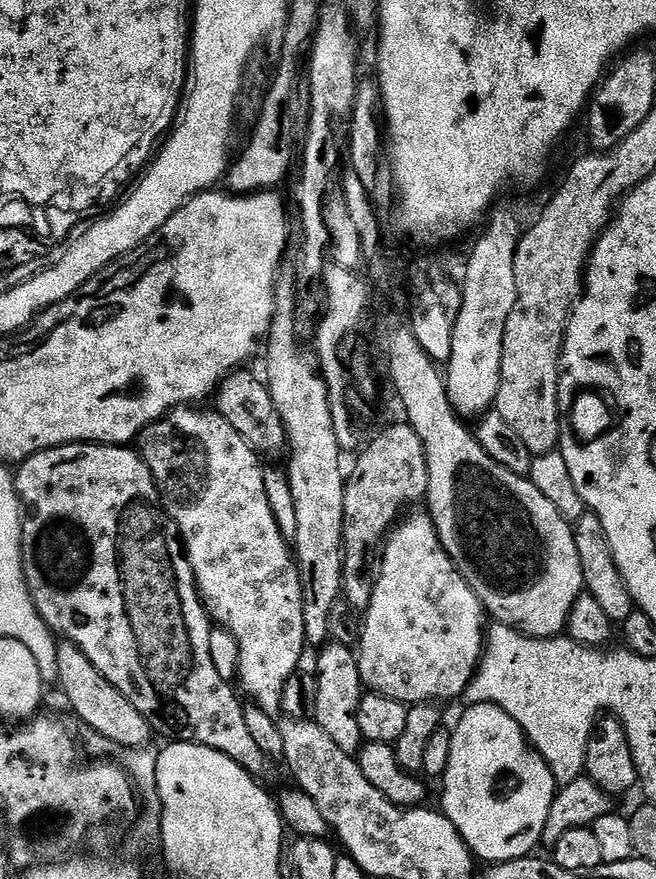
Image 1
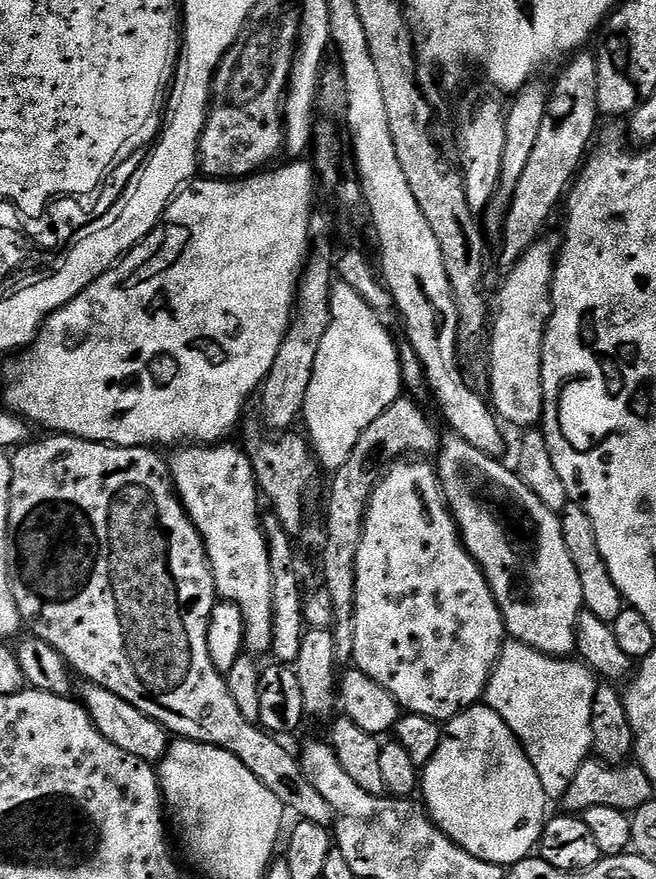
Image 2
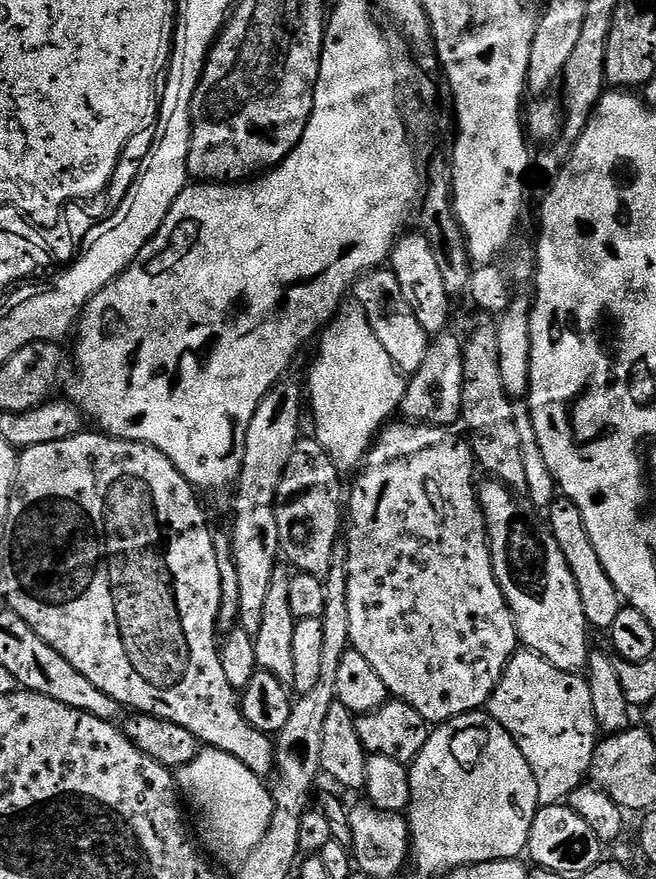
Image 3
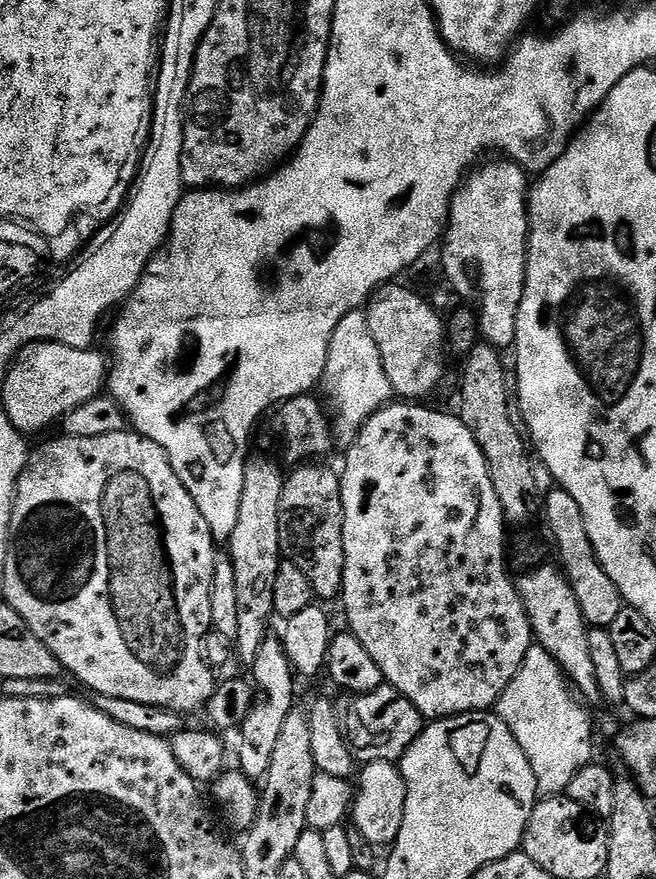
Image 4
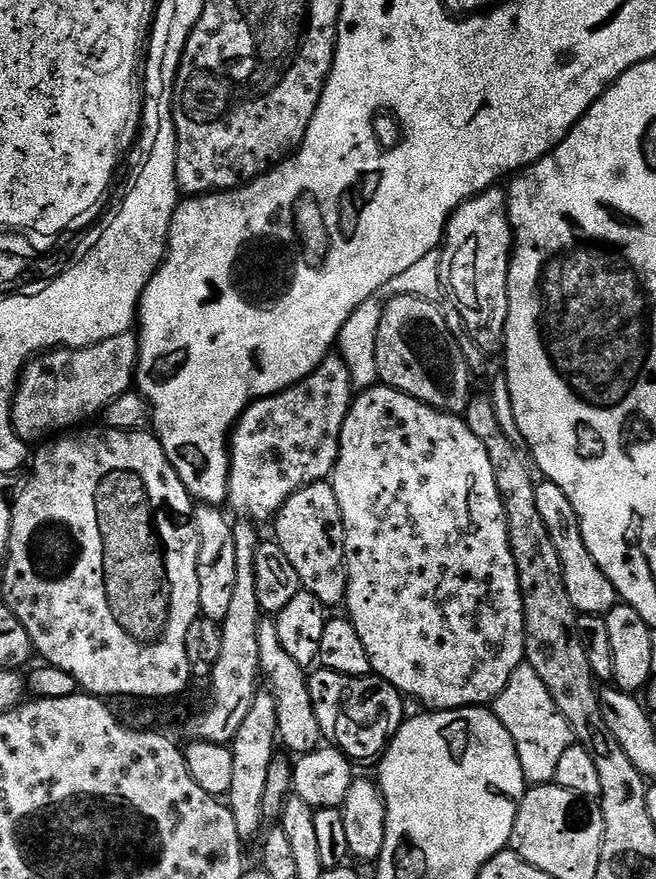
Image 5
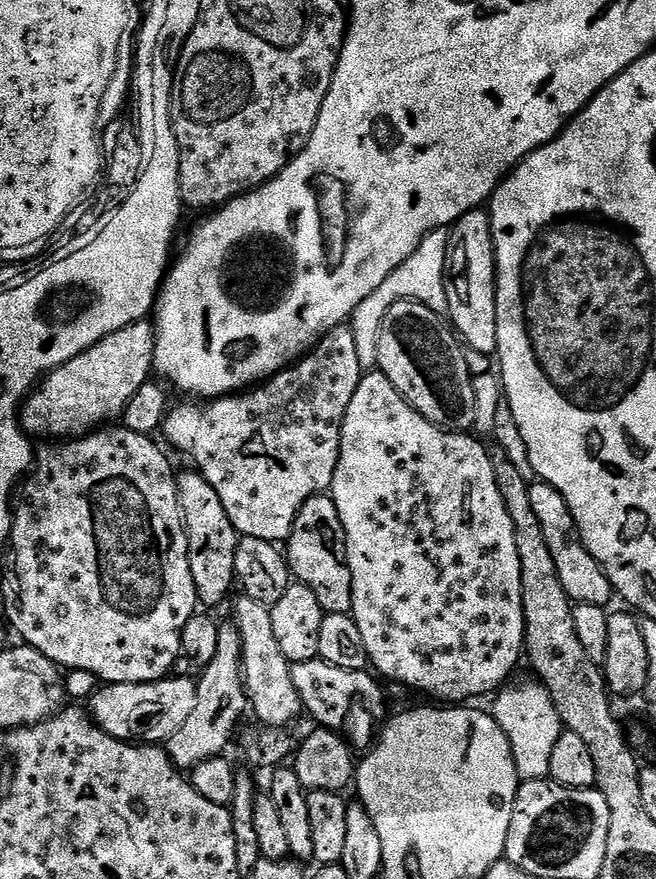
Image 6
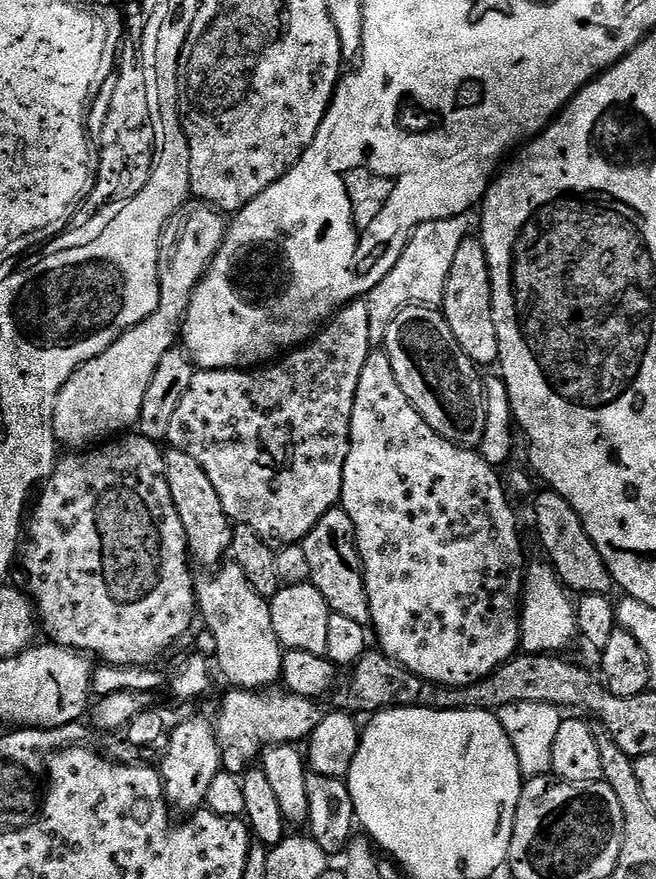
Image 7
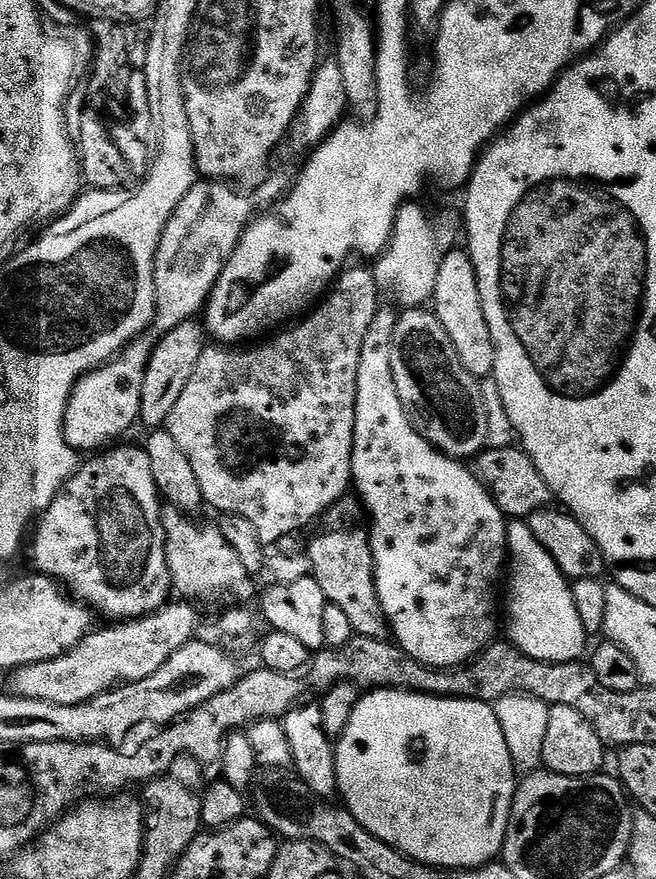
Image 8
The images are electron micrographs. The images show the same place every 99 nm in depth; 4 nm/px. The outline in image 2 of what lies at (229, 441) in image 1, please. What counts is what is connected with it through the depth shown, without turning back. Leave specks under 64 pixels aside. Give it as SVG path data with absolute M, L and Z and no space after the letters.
M221 442L211 446L192 444L180 446L167 461L168 471L172 474L174 491L188 511L192 525L200 531L208 561L212 567L212 577L216 583L216 595L221 601L236 604L242 612L245 624L244 643L247 651L252 654L272 651L274 638L274 574L270 568L268 539L261 528L262 493L257 487L255 472L251 466L251 458L243 447L232 445L232 442Z

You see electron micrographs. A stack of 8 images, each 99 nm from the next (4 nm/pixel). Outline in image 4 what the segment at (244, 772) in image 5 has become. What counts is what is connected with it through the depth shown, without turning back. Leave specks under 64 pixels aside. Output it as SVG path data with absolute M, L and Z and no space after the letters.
M270 634L264 638L250 666L250 672L252 672L251 679L257 692L253 697L252 708L247 712L246 718L238 729L240 742L238 744L239 764L237 765L245 777L256 782L263 779L269 770L272 753L280 737L284 720L296 706L294 702L296 678L285 653L283 641L277 635L274 637L274 634Z

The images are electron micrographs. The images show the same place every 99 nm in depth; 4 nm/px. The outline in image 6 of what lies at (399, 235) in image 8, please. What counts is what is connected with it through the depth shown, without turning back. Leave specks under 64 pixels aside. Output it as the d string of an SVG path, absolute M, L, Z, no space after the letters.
M439 228L432 231L419 244L418 250L402 264L391 272L378 290L374 290L370 297L360 302L355 308L350 321L350 327L354 334L354 342L357 343L358 360L361 371L373 371L377 366L377 340L380 337L382 322L390 307L398 301L416 300L418 303L429 307L434 313L441 316L448 315L449 298L445 289L445 258L448 253L449 231Z

